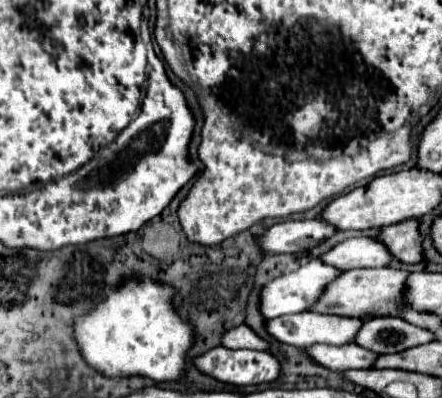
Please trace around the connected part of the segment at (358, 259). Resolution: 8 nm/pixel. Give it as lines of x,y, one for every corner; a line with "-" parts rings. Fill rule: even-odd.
350,238
346,242
336,244
330,252
322,256
324,262
340,268
340,270
352,270
352,268
376,268
376,266
388,266
396,262
394,254
374,238

